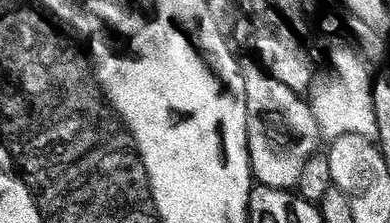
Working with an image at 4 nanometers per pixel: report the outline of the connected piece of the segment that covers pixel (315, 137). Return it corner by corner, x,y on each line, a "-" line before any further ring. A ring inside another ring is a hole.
249,65
245,69
246,76
246,108
248,109
248,151
252,161
252,172
255,181
270,189
295,191
300,184
302,168
317,157
316,150
322,143
322,135
318,128
318,120
312,111
312,103
305,95
296,94
282,80
272,75
271,69

